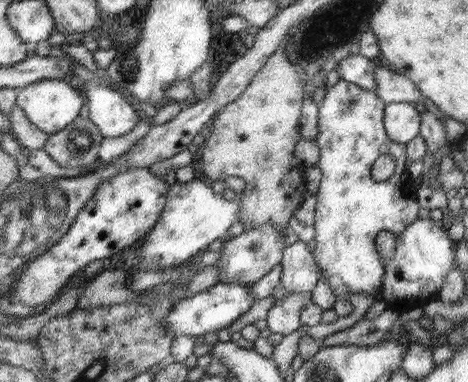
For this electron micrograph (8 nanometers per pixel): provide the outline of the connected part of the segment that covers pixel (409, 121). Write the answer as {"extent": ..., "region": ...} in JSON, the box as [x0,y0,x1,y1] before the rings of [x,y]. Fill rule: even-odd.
{"extent":[384,102,421,144],"region":[[[393,102],[384,109],[384,124],[389,138],[407,144],[419,135],[421,114],[414,104]]]}

